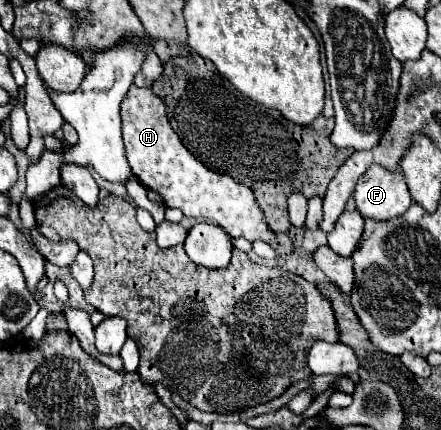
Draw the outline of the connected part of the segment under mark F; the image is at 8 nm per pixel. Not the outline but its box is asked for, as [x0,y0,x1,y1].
[354,164,412,222]

